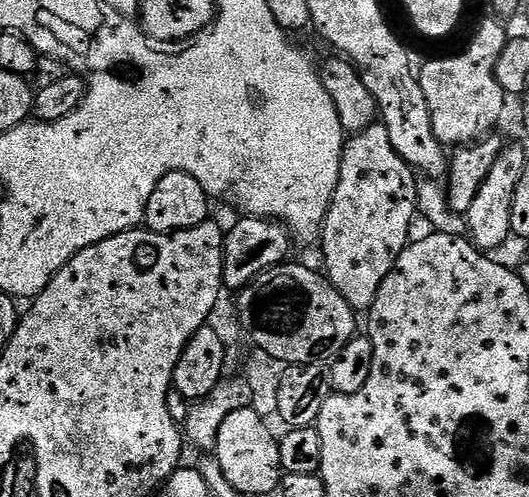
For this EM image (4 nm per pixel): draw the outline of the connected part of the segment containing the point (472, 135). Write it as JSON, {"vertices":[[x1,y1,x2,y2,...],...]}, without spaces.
{"vertices":[[490,19,478,26,473,45,466,52,445,56,442,60,429,60,419,68,427,110,431,110,433,133,443,145,464,146,485,139,496,129,493,127,505,112,507,93,497,81,497,63,511,36,505,33,506,25,500,19]]}

